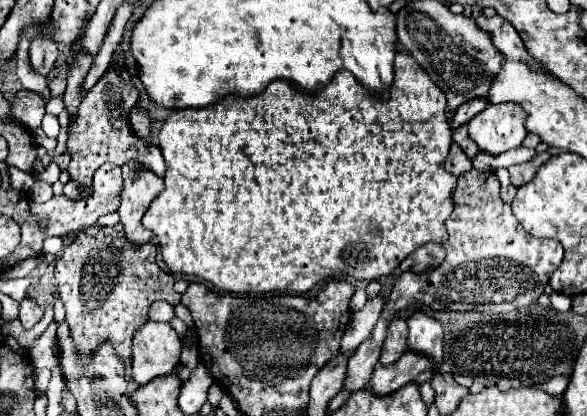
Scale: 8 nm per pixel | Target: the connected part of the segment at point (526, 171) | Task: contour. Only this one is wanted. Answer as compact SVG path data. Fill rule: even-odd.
M546 151L546 153L538 153L534 159L526 161L526 163L520 163L520 165L510 165L508 171L510 171L510 181L514 187L522 187L524 183L532 181L536 171L540 169L540 165L544 165L552 155Z

